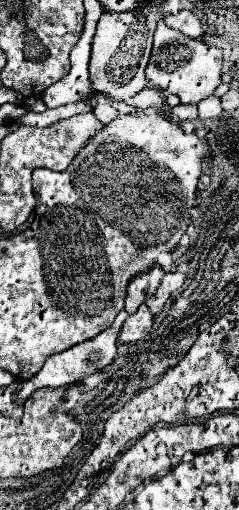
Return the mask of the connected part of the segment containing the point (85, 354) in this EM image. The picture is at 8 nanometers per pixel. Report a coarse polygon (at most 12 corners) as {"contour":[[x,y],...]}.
{"contour":[[122,309],[97,337],[49,357],[21,381],[17,401],[41,387],[67,387],[113,361]]}

